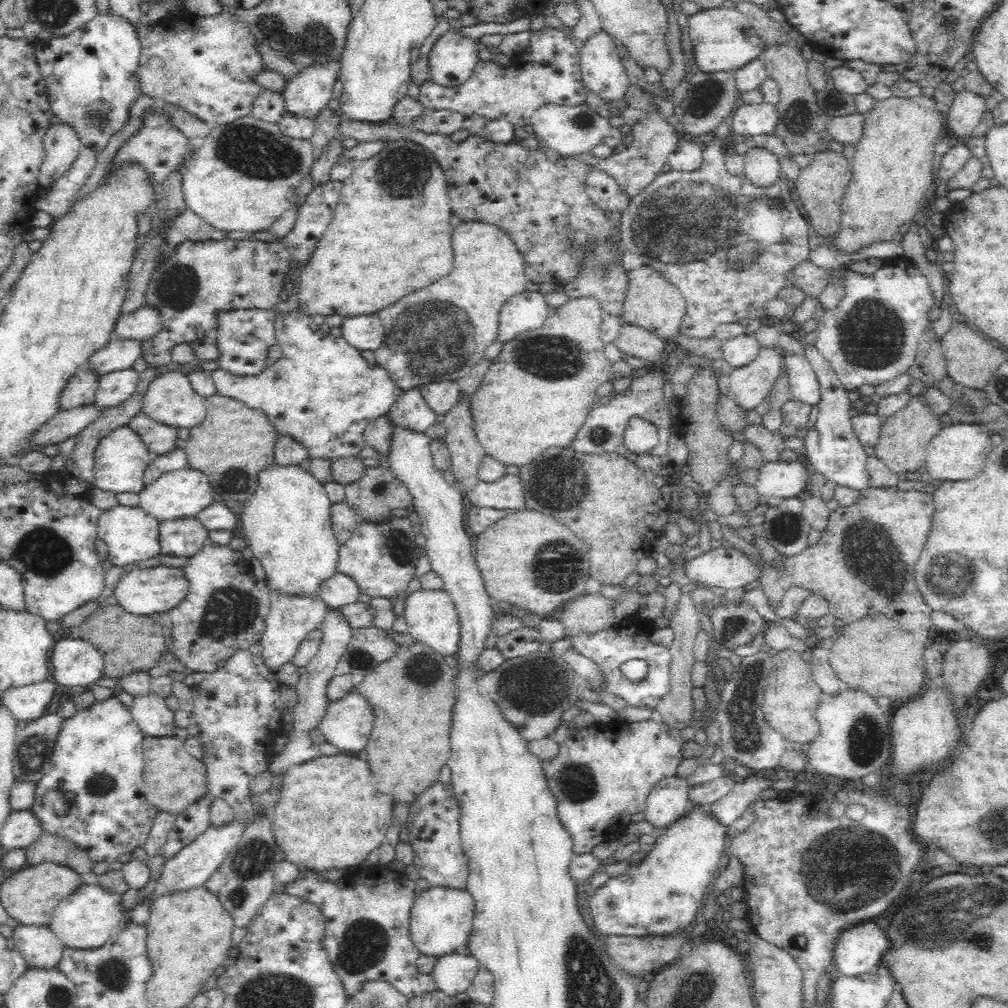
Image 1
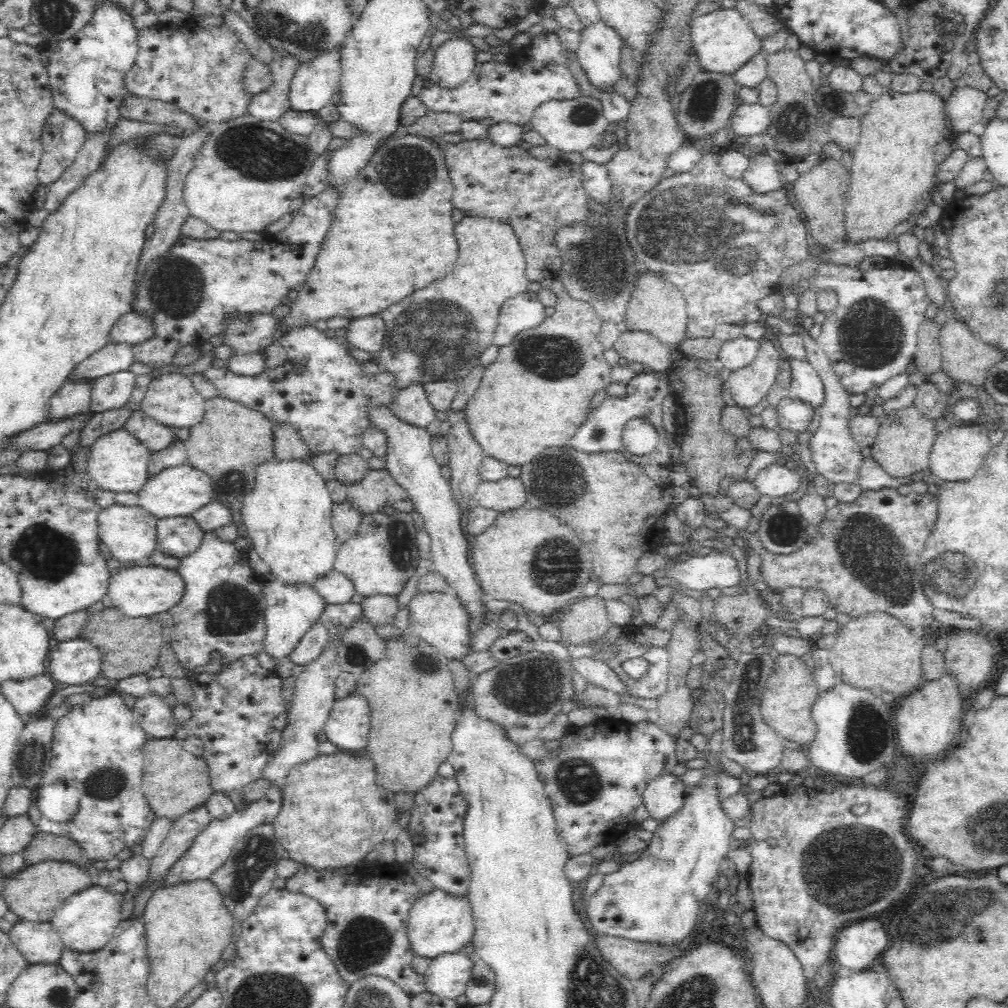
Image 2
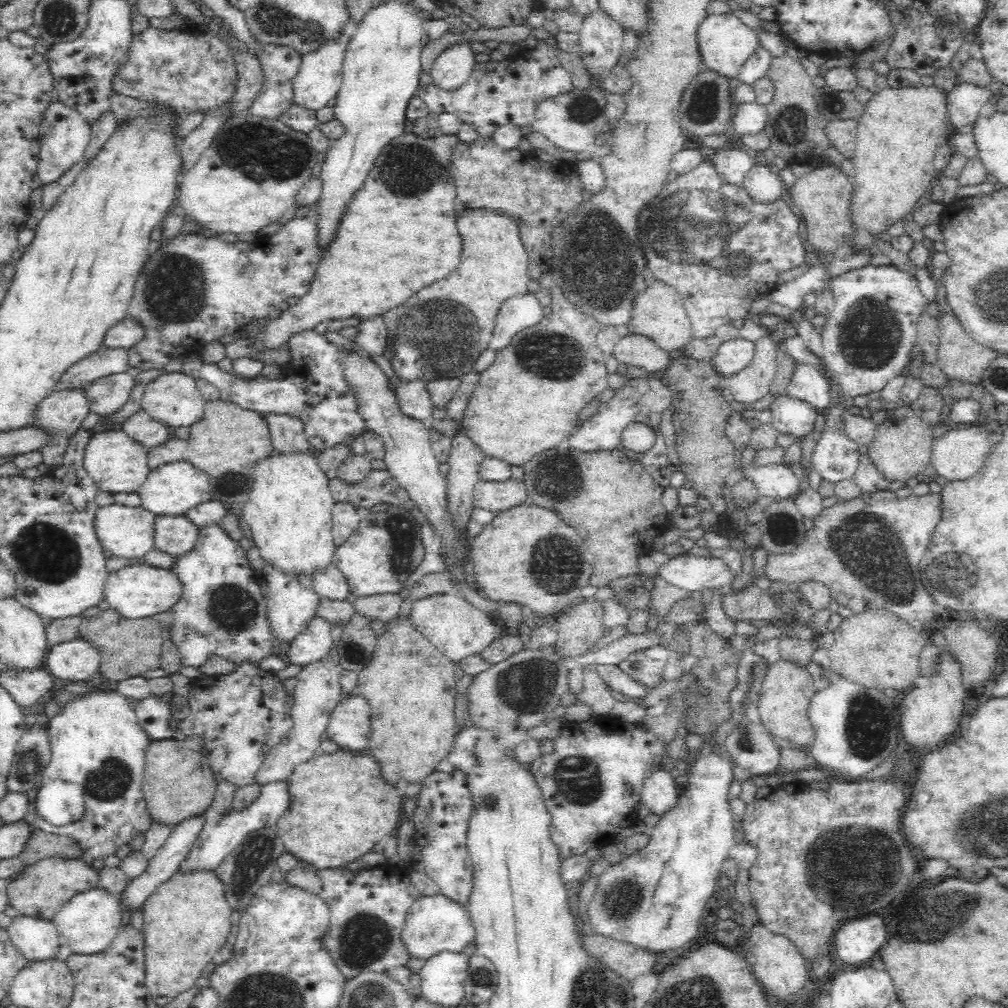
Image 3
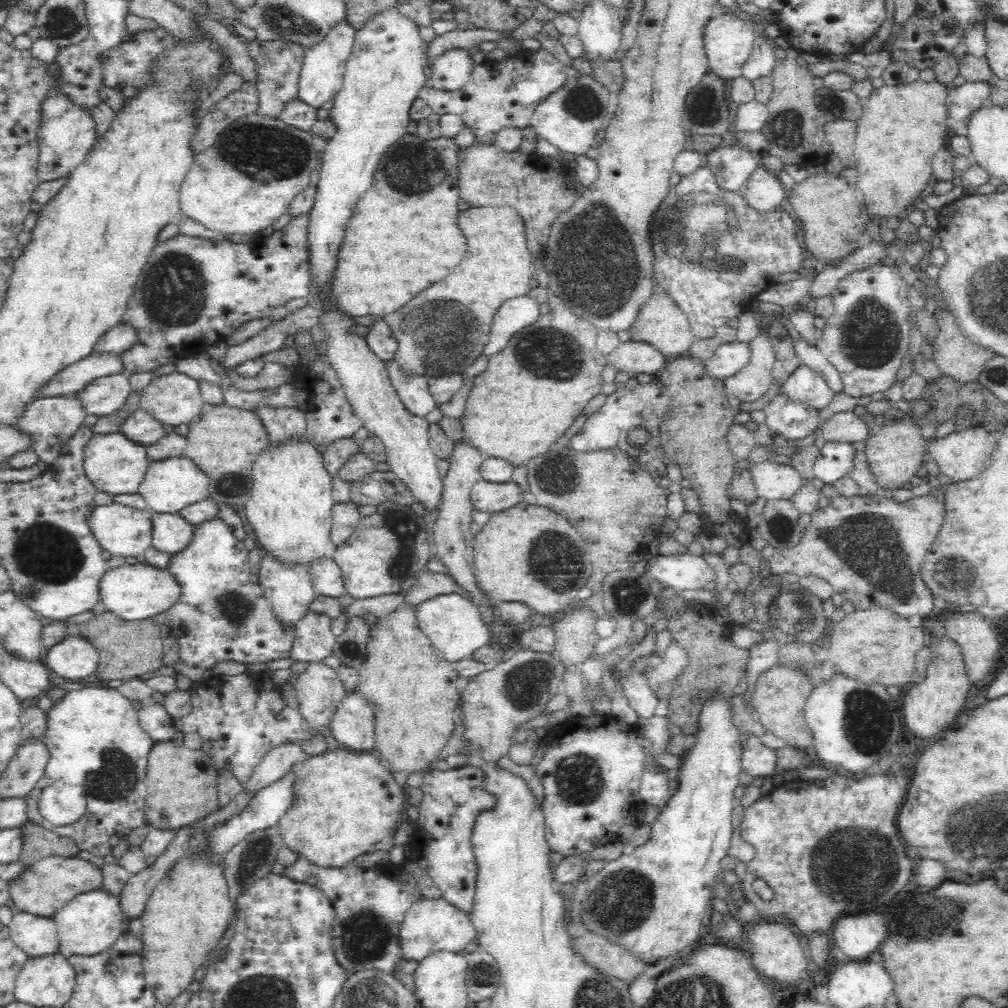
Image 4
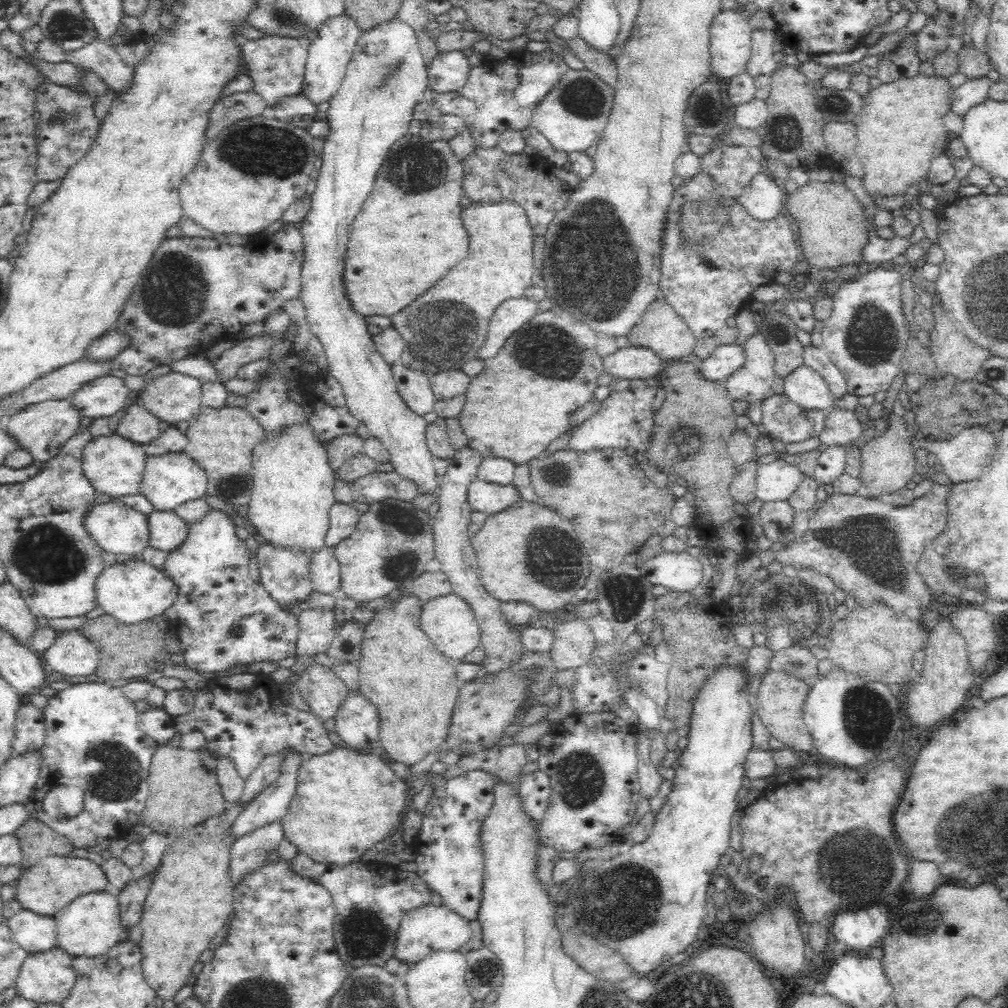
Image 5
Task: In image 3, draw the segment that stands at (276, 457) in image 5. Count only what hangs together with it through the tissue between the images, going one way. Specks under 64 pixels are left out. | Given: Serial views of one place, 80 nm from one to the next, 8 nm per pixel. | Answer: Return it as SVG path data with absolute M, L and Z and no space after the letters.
M273 451L267 457L258 459L253 470L254 488L244 503L244 520L247 522L255 546L265 561L280 567L284 573L308 573L331 563L332 553L337 547L333 541L334 497L330 490L330 479L322 471L316 459L316 451Z

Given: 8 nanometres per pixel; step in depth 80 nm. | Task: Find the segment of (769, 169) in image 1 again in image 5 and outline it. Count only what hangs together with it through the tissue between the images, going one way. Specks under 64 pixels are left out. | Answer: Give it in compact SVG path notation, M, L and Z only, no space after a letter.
M763 172L749 183L736 203L742 206L754 220L773 221L774 218L785 214L786 195L781 182Z

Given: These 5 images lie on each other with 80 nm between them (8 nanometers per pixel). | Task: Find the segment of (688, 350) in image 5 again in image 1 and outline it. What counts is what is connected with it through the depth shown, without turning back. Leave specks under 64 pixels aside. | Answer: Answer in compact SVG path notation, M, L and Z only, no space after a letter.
M650 266L630 270L629 286L624 302L623 319L627 324L645 328L648 332L663 339L670 346L680 333L682 320L686 316L686 301L684 295Z

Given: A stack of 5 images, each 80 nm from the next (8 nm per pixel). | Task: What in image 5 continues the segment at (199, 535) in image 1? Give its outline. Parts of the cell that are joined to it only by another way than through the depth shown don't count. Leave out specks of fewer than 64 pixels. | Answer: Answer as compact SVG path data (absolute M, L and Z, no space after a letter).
M154 510L147 515L149 546L170 552L178 548L187 537L187 522L175 511Z

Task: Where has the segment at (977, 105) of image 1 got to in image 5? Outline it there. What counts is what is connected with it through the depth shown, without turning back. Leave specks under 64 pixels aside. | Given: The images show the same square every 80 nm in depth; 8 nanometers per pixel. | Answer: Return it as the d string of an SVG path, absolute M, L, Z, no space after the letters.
M988 75L980 78L967 78L964 84L954 87L951 96L951 109L955 114L964 116L972 106L989 98L989 88L992 80Z

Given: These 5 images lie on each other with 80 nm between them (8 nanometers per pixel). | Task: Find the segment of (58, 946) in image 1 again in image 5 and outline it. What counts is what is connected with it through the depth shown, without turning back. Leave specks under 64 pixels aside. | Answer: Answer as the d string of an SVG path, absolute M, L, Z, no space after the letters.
M22 909L8 919L14 940L28 952L48 950L57 944L57 928L53 916Z

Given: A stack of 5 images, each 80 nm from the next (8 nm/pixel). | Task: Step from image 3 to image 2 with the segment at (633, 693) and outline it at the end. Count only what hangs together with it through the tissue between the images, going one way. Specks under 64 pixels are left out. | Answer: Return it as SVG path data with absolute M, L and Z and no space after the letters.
M580 657L572 659L570 664L576 671L580 671L586 680L590 680L605 689L610 689L620 696L630 695L628 683L608 663L596 661L593 658Z

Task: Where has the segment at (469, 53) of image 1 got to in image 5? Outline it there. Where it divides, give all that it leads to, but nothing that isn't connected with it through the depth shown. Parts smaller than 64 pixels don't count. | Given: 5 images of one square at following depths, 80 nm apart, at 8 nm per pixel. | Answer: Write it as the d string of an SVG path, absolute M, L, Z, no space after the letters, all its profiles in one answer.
M462 51L438 53L427 69L428 86L440 94L460 90L470 71L470 63Z

